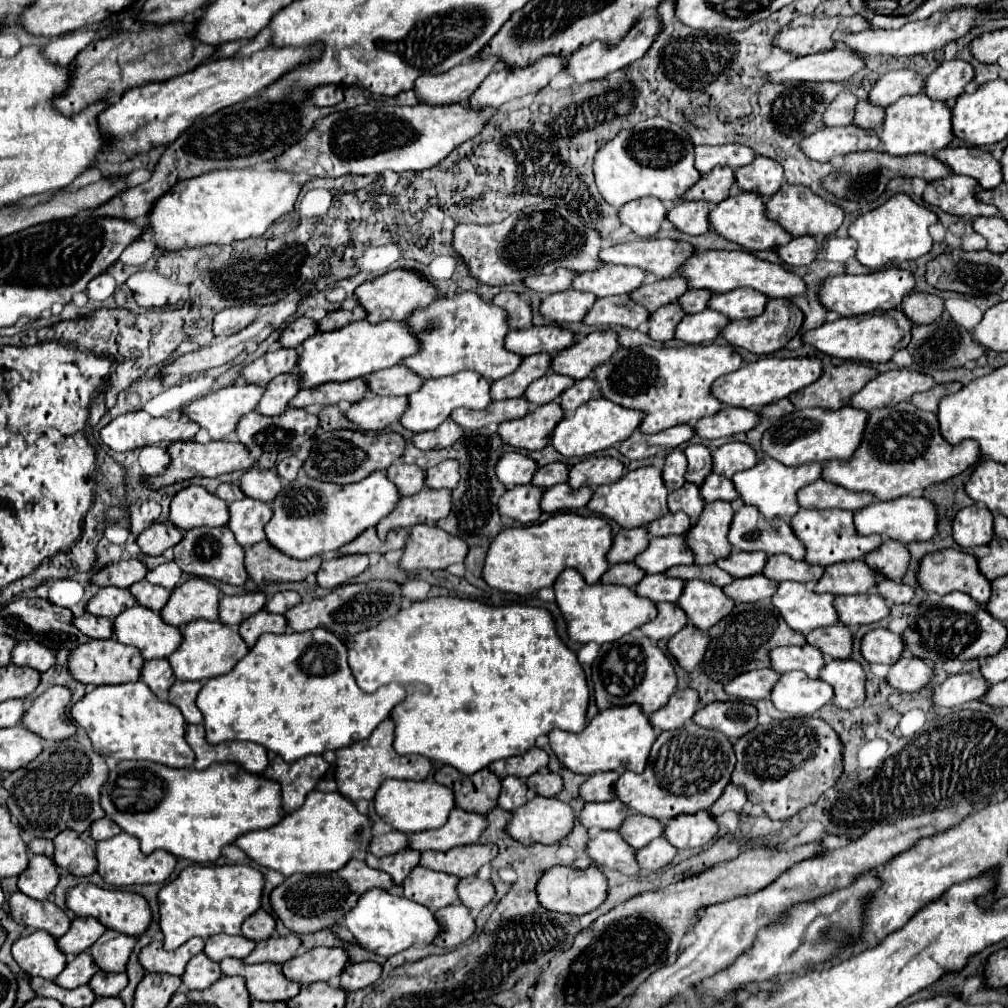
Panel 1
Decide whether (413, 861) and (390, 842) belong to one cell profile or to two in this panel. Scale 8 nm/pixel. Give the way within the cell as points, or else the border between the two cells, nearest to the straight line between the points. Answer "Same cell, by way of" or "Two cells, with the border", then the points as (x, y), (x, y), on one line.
Two cells, with the border (368, 852), (371, 852), (373, 853), (373, 855), (376, 855), (377, 857), (381, 858), (411, 848)

